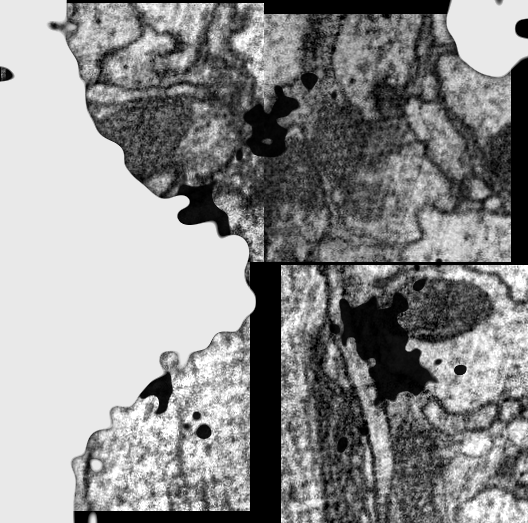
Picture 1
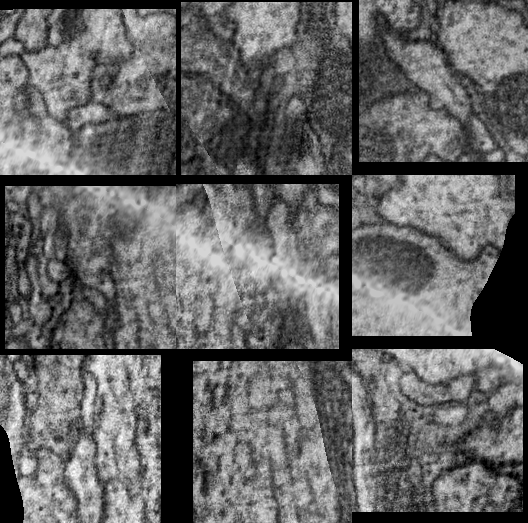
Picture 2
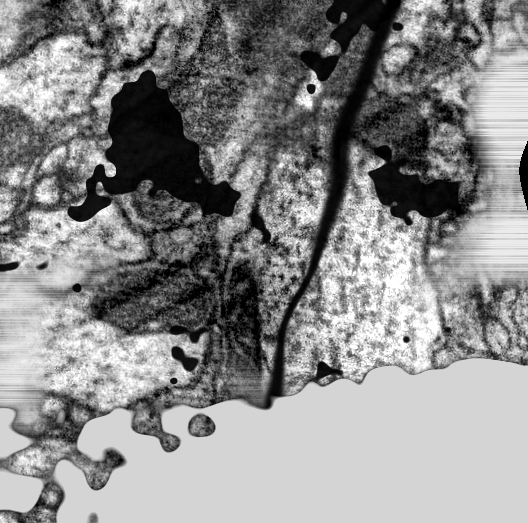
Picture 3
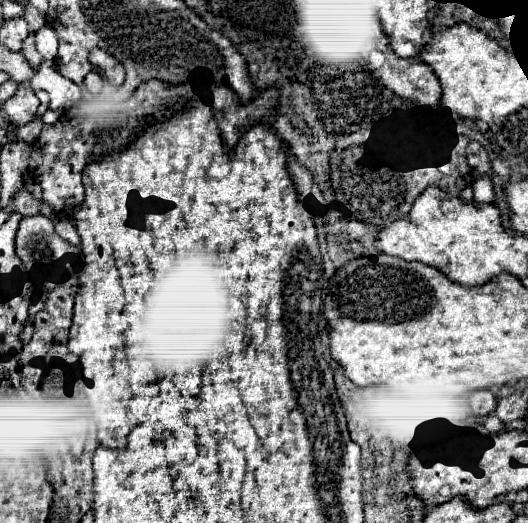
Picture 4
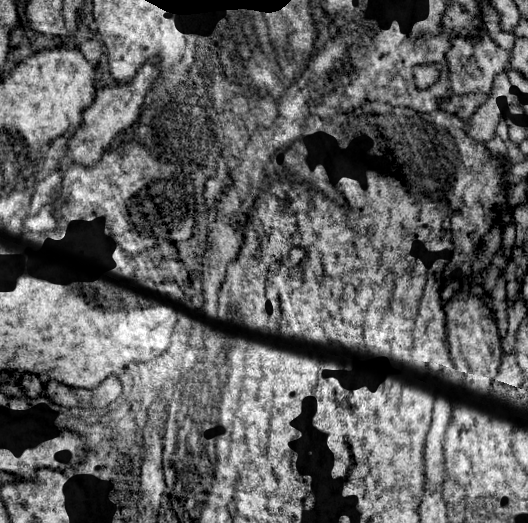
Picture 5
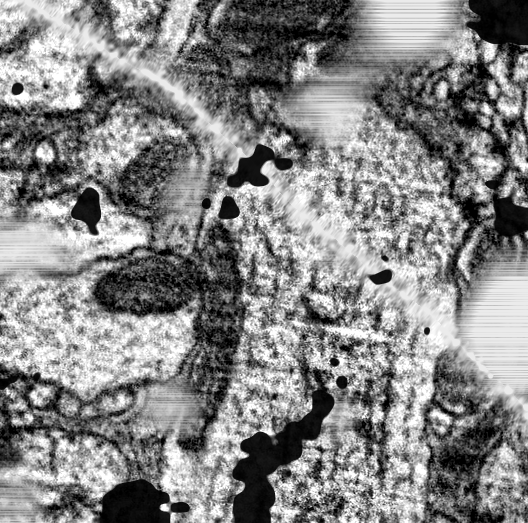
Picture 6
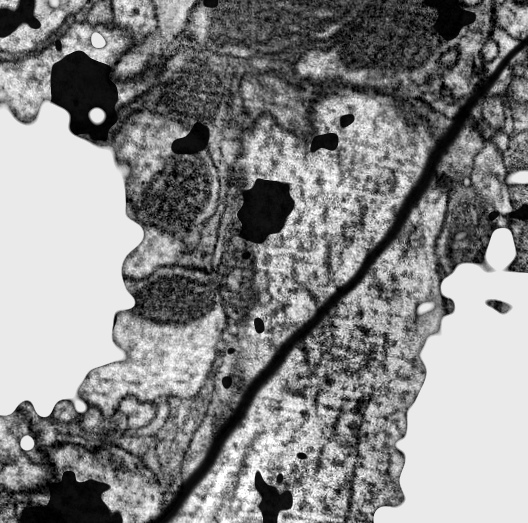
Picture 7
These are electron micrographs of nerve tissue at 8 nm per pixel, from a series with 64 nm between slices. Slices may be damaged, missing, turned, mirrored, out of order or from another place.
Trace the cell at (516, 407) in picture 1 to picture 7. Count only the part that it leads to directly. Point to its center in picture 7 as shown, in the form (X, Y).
(65, 411)

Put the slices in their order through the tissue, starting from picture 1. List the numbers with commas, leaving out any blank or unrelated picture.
1, 2, 5, 3, 4, 6, 7

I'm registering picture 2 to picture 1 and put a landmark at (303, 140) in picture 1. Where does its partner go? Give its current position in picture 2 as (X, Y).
(307, 105)

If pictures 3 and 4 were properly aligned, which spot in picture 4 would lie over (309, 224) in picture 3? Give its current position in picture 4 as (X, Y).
(236, 219)

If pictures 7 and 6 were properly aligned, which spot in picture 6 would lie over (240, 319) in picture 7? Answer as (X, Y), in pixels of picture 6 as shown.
(221, 305)

